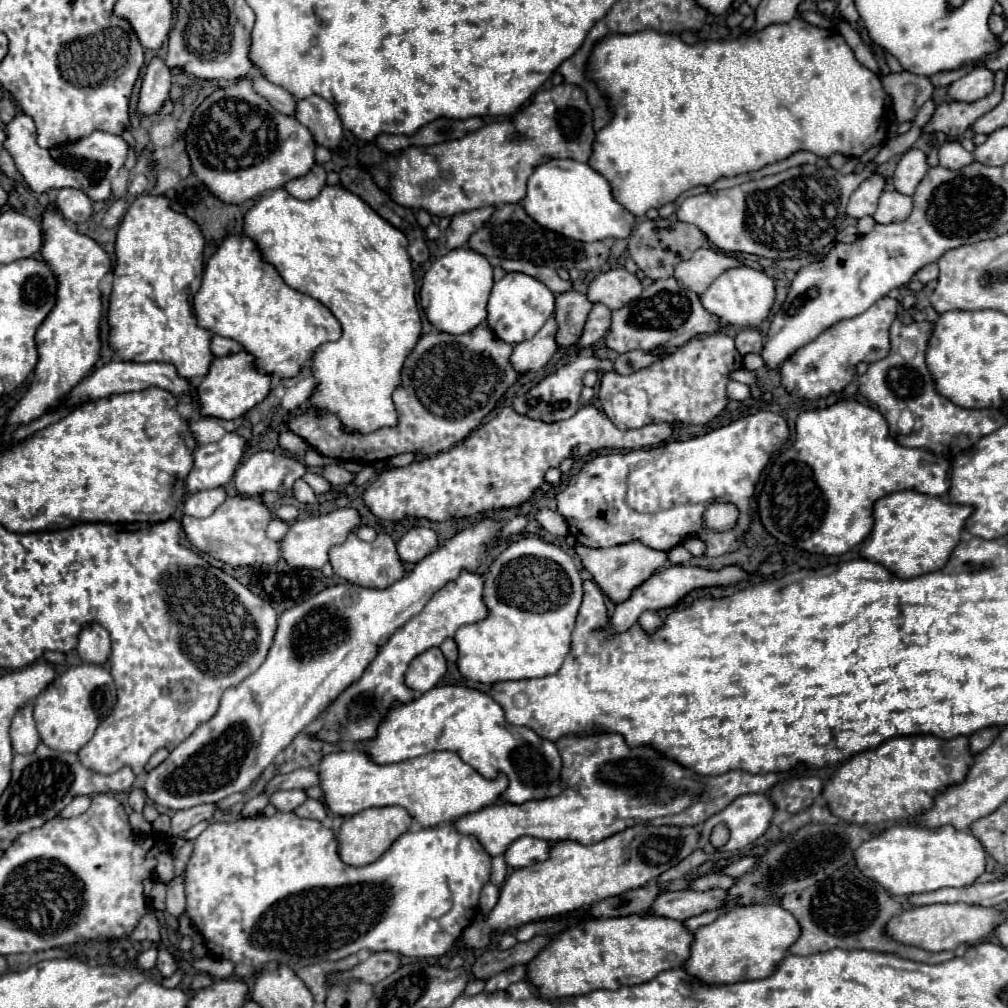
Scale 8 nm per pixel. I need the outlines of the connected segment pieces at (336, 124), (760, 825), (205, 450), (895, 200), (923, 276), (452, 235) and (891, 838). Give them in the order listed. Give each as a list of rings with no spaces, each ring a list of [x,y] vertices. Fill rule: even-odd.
[[[318,95],[298,99],[294,117],[304,127],[310,127],[318,145],[324,145],[328,149],[336,149],[340,145],[342,131],[344,131],[342,121],[334,111],[334,105],[328,103],[326,99]]]
[[[764,793],[742,795],[742,797],[734,799],[726,809],[712,815],[704,823],[704,827],[700,831],[700,839],[704,843],[702,849],[706,853],[714,851],[708,837],[710,837],[712,827],[718,823],[726,823],[730,827],[730,841],[726,843],[724,851],[742,849],[742,847],[754,843],[768,829],[772,813],[774,813],[774,805],[770,803],[770,799],[766,799]]]
[[[226,433],[220,441],[200,445],[194,455],[194,469],[188,475],[188,491],[204,491],[226,485],[240,463],[248,439],[238,433]]]
[[[884,191],[878,201],[878,209],[874,213],[876,223],[894,223],[904,221],[910,217],[910,211],[914,207],[914,199],[908,195],[902,195],[898,191]]]
[[[930,263],[930,265],[922,267],[922,269],[916,273],[916,279],[922,281],[922,283],[930,283],[930,281],[938,279],[938,265],[936,265],[936,263]]]
[[[482,207],[474,211],[464,211],[452,217],[450,227],[446,229],[446,249],[458,249],[466,245],[468,237],[478,231],[486,219],[494,213],[494,207]]]
[[[896,823],[858,847],[856,865],[866,877],[886,887],[890,895],[914,895],[942,887],[970,887],[986,869],[986,851],[970,831],[958,831],[950,825],[924,829]]]

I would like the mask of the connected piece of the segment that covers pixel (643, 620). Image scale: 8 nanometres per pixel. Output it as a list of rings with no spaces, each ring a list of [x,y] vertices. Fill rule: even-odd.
[[[646,611],[646,613],[642,613],[642,615],[640,615],[638,623],[640,623],[640,627],[642,627],[646,633],[650,633],[650,635],[652,635],[658,627],[662,627],[664,619],[662,619],[656,611]]]

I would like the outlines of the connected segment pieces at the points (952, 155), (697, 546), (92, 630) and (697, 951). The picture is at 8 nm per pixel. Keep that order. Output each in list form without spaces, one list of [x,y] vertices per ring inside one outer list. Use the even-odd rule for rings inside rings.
[[[948,141],[940,147],[940,167],[946,167],[946,169],[962,169],[966,165],[970,165],[974,161],[972,153],[968,153],[958,141]]]
[[[698,537],[686,538],[683,545],[694,557],[703,555],[706,550],[705,543],[701,539],[698,539]]]
[[[86,625],[80,631],[80,641],[78,641],[78,655],[84,663],[98,663],[104,665],[112,653],[110,645],[110,635],[104,627],[100,625]]]
[[[778,903],[732,907],[714,923],[694,931],[694,943],[690,945],[690,957],[684,963],[684,971],[706,985],[732,985],[764,979],[774,971],[776,963],[786,957],[788,947],[798,935],[798,921]]]

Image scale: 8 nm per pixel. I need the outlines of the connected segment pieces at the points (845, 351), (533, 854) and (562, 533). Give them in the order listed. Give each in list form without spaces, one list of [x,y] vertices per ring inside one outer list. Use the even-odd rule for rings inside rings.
[[[882,297],[862,315],[856,315],[854,319],[842,319],[832,327],[828,327],[826,331],[822,331],[814,341],[800,347],[794,355],[790,355],[782,363],[780,367],[782,385],[788,389],[788,393],[810,401],[842,391],[854,379],[854,367],[860,361],[874,363],[890,353],[888,329],[896,317],[898,307],[900,303],[896,299]]]
[[[520,837],[514,843],[510,843],[510,847],[504,853],[504,859],[506,859],[506,865],[520,869],[520,867],[528,867],[538,861],[546,861],[548,849],[550,849],[550,845],[542,839]]]
[[[542,509],[542,511],[538,513],[538,521],[540,521],[540,525],[542,525],[548,533],[552,533],[554,537],[566,537],[566,535],[568,535],[568,525],[566,525],[566,521],[562,519],[562,515],[558,515],[558,513],[550,511],[550,509]]]

